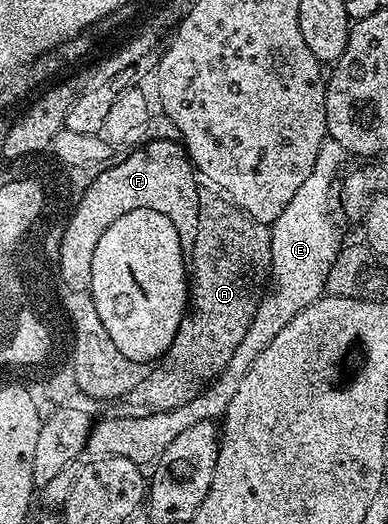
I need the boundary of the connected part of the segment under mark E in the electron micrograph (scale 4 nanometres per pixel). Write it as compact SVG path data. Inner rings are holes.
M327 137L320 145L320 153L316 153L316 165L312 165L312 173L308 173L300 193L296 193L296 197L288 201L284 213L280 213L280 217L276 217L270 227L271 267L268 290L259 301L244 339L223 371L199 396L175 410L138 418L112 415L109 416L110 419L104 419L99 424L97 422L91 428L87 443L87 452L93 458L126 457L138 466L148 465L155 462L185 429L190 429L200 421L216 421L225 416L228 405L240 389L240 384L256 357L268 345L272 345L272 341L276 341L276 333L280 333L280 329L284 329L284 325L288 325L288 321L292 321L296 313L322 298L325 292L328 271L336 261L344 239L338 232L337 221L334 220L334 203L336 207L336 188L339 186L346 159L348 160L348 152L336 140Z

